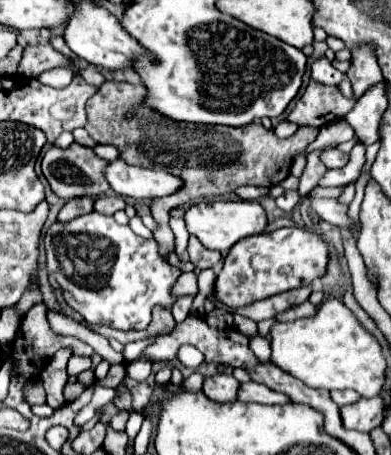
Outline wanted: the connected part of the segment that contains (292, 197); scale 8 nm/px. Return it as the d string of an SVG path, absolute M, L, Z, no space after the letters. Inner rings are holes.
M285 191L281 197L277 197L275 199L275 203L277 203L277 207L279 209L283 209L283 211L287 211L287 213L291 213L291 209L293 207L297 207L297 203L301 201L301 197L299 197L299 193L297 191Z

